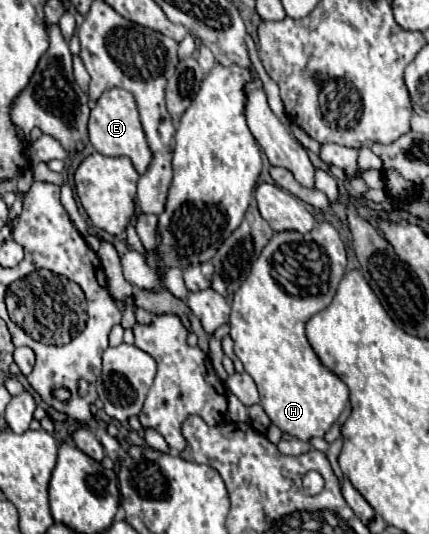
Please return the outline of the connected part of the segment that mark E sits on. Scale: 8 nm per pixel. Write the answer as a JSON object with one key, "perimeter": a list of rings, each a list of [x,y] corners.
{"perimeter":[[[112,88],[100,96],[96,106],[92,108],[90,120],[88,120],[88,134],[90,144],[102,154],[102,156],[128,156],[136,168],[138,174],[144,174],[152,164],[152,150],[148,146],[146,134],[142,130],[140,114],[134,96],[128,90]]]}

